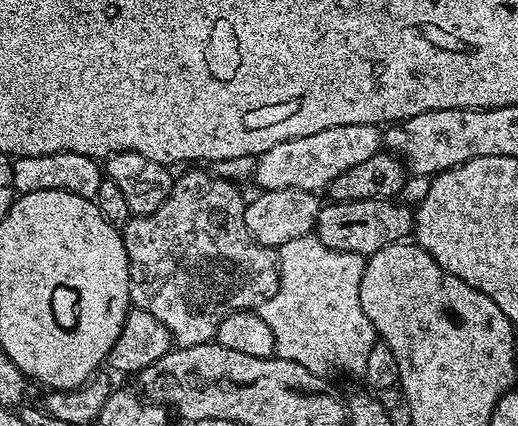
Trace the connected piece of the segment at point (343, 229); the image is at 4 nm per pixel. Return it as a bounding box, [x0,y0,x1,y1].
[314,199,414,259]

